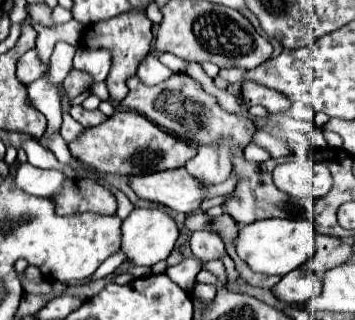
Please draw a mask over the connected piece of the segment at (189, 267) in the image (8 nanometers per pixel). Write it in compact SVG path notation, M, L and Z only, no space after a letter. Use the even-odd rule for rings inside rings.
M189 257L189 259L181 261L179 265L169 267L165 273L169 275L169 279L173 283L177 283L181 289L185 289L187 293L191 293L193 285L195 285L195 275L199 271L201 271L201 261L195 259L195 257Z

